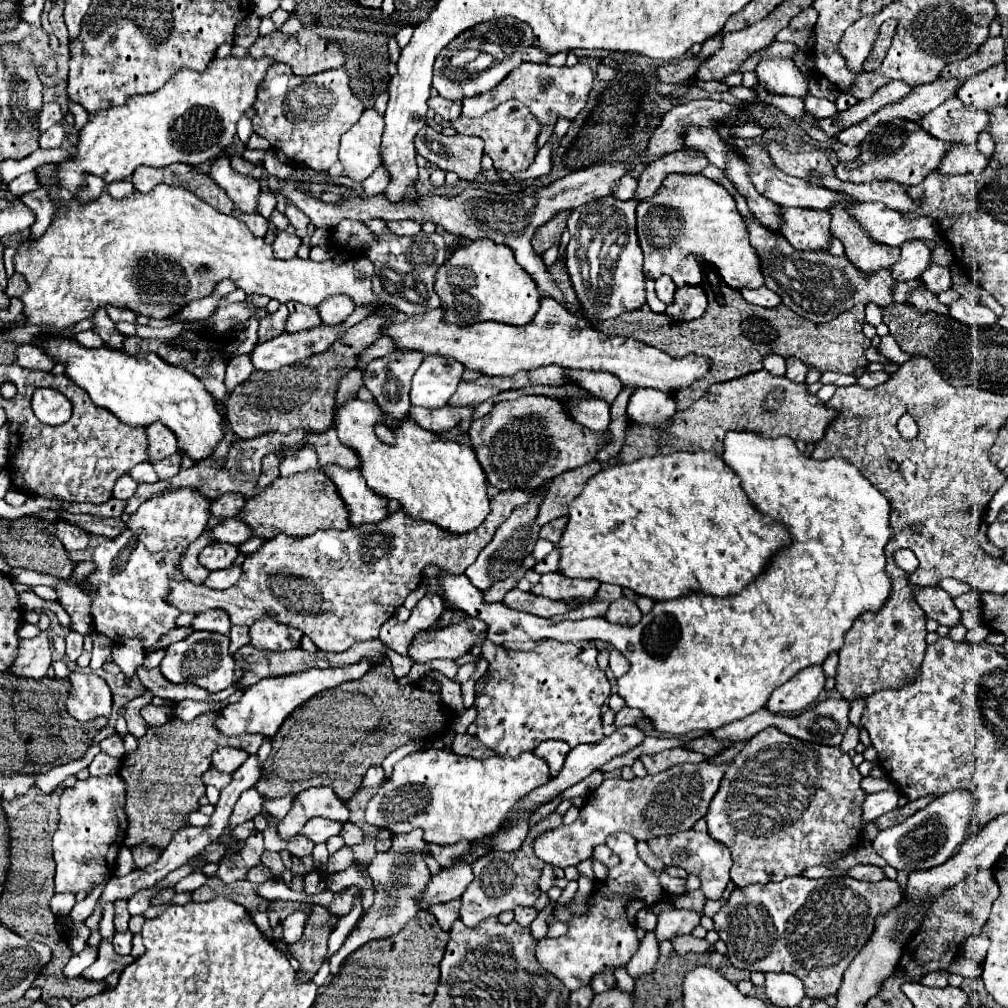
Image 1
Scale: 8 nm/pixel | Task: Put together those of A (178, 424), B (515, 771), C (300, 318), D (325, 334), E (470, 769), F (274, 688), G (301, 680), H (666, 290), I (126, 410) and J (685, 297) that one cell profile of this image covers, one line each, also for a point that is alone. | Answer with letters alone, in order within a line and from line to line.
A I
B E
C
D
F G
H
J

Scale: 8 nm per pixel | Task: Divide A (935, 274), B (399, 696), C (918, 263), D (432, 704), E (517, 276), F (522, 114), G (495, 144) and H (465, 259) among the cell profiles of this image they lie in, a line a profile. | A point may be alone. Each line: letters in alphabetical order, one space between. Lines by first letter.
A
B D
C
E H
F G

